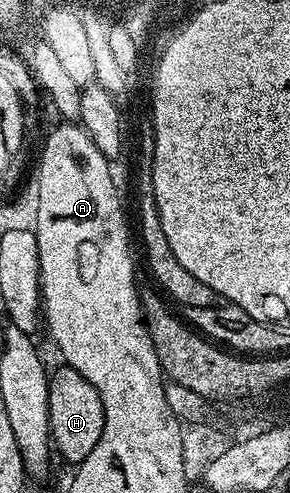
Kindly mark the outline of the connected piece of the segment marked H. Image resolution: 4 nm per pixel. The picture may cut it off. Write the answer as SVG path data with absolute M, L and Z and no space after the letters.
M61 366L49 373L48 406L50 407L50 438L53 447L71 466L77 466L96 450L96 442L104 434L106 411L100 402L100 394L80 370Z

